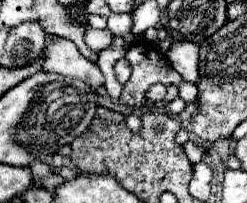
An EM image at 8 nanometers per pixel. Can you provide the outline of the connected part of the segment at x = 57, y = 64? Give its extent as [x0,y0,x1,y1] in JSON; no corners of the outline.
[45,38,103,90]

